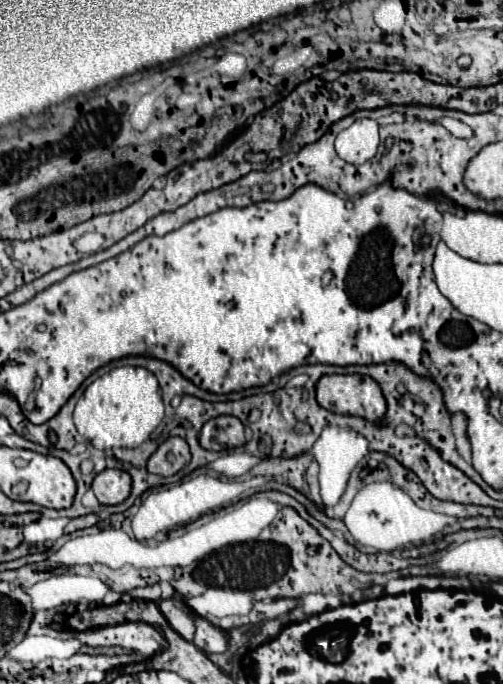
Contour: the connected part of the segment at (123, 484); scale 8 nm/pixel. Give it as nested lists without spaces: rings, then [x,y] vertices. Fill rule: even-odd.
[[[116,468],[100,472],[92,482],[92,490],[98,502],[104,506],[124,502],[130,494],[130,486],[132,486],[130,474],[124,470],[116,470]]]

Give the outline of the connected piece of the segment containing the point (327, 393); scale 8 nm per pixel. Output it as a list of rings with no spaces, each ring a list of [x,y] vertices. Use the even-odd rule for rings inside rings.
[[[360,374],[322,376],[316,384],[318,404],[336,414],[354,414],[368,420],[380,420],[386,412],[386,400],[378,382]]]

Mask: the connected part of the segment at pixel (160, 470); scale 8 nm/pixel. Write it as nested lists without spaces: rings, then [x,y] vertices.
[[[168,438],[158,446],[158,450],[148,460],[148,472],[158,476],[174,476],[190,460],[190,450],[186,440]]]

